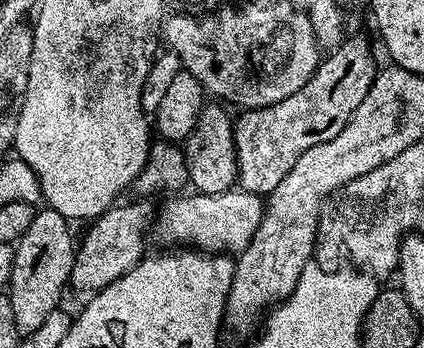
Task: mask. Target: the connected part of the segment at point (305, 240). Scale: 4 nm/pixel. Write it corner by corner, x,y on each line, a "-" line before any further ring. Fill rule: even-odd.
376,77
345,129
330,141
308,149
268,196
262,224
247,249
235,260
235,279
225,311
228,329
248,332
256,321
259,322
260,313
266,307
278,305
292,295
302,273
313,260
312,253
315,254
318,245
320,215
327,198
350,181
393,160
408,144
404,131
396,127
396,91
384,87

